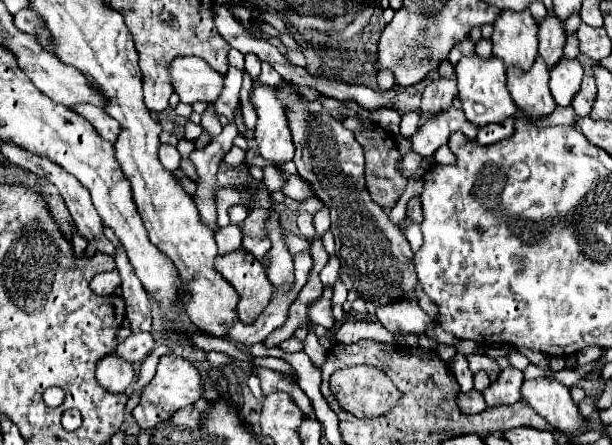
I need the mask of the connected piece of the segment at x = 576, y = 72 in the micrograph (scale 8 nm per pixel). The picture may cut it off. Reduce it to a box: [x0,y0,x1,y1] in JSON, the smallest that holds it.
[550,57,584,107]

